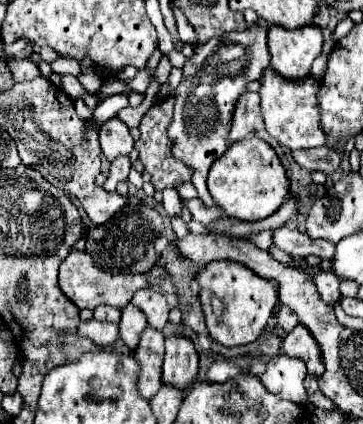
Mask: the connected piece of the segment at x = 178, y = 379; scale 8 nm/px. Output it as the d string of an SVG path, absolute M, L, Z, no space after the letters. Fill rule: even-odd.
M183 334L167 336L167 352L163 364L163 382L187 388L197 376L199 354L193 342Z

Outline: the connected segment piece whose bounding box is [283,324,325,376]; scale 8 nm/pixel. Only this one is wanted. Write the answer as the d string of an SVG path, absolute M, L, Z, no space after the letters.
M297 324L285 338L283 338L283 352L291 358L299 358L305 362L309 374L321 376L325 372L323 366L323 356L319 350L319 344L311 336L311 332L303 326Z

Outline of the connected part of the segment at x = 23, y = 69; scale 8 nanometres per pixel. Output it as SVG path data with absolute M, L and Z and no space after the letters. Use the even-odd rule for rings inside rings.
M11 60L7 64L15 76L15 82L27 82L27 80L35 80L37 76L41 76L39 64L33 60Z

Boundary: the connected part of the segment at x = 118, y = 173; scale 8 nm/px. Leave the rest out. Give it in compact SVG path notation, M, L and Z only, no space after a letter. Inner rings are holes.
M119 156L111 162L111 172L107 176L107 182L103 184L105 190L115 190L115 186L121 182L121 180L127 180L129 176L129 170L131 170L131 160L129 156Z

